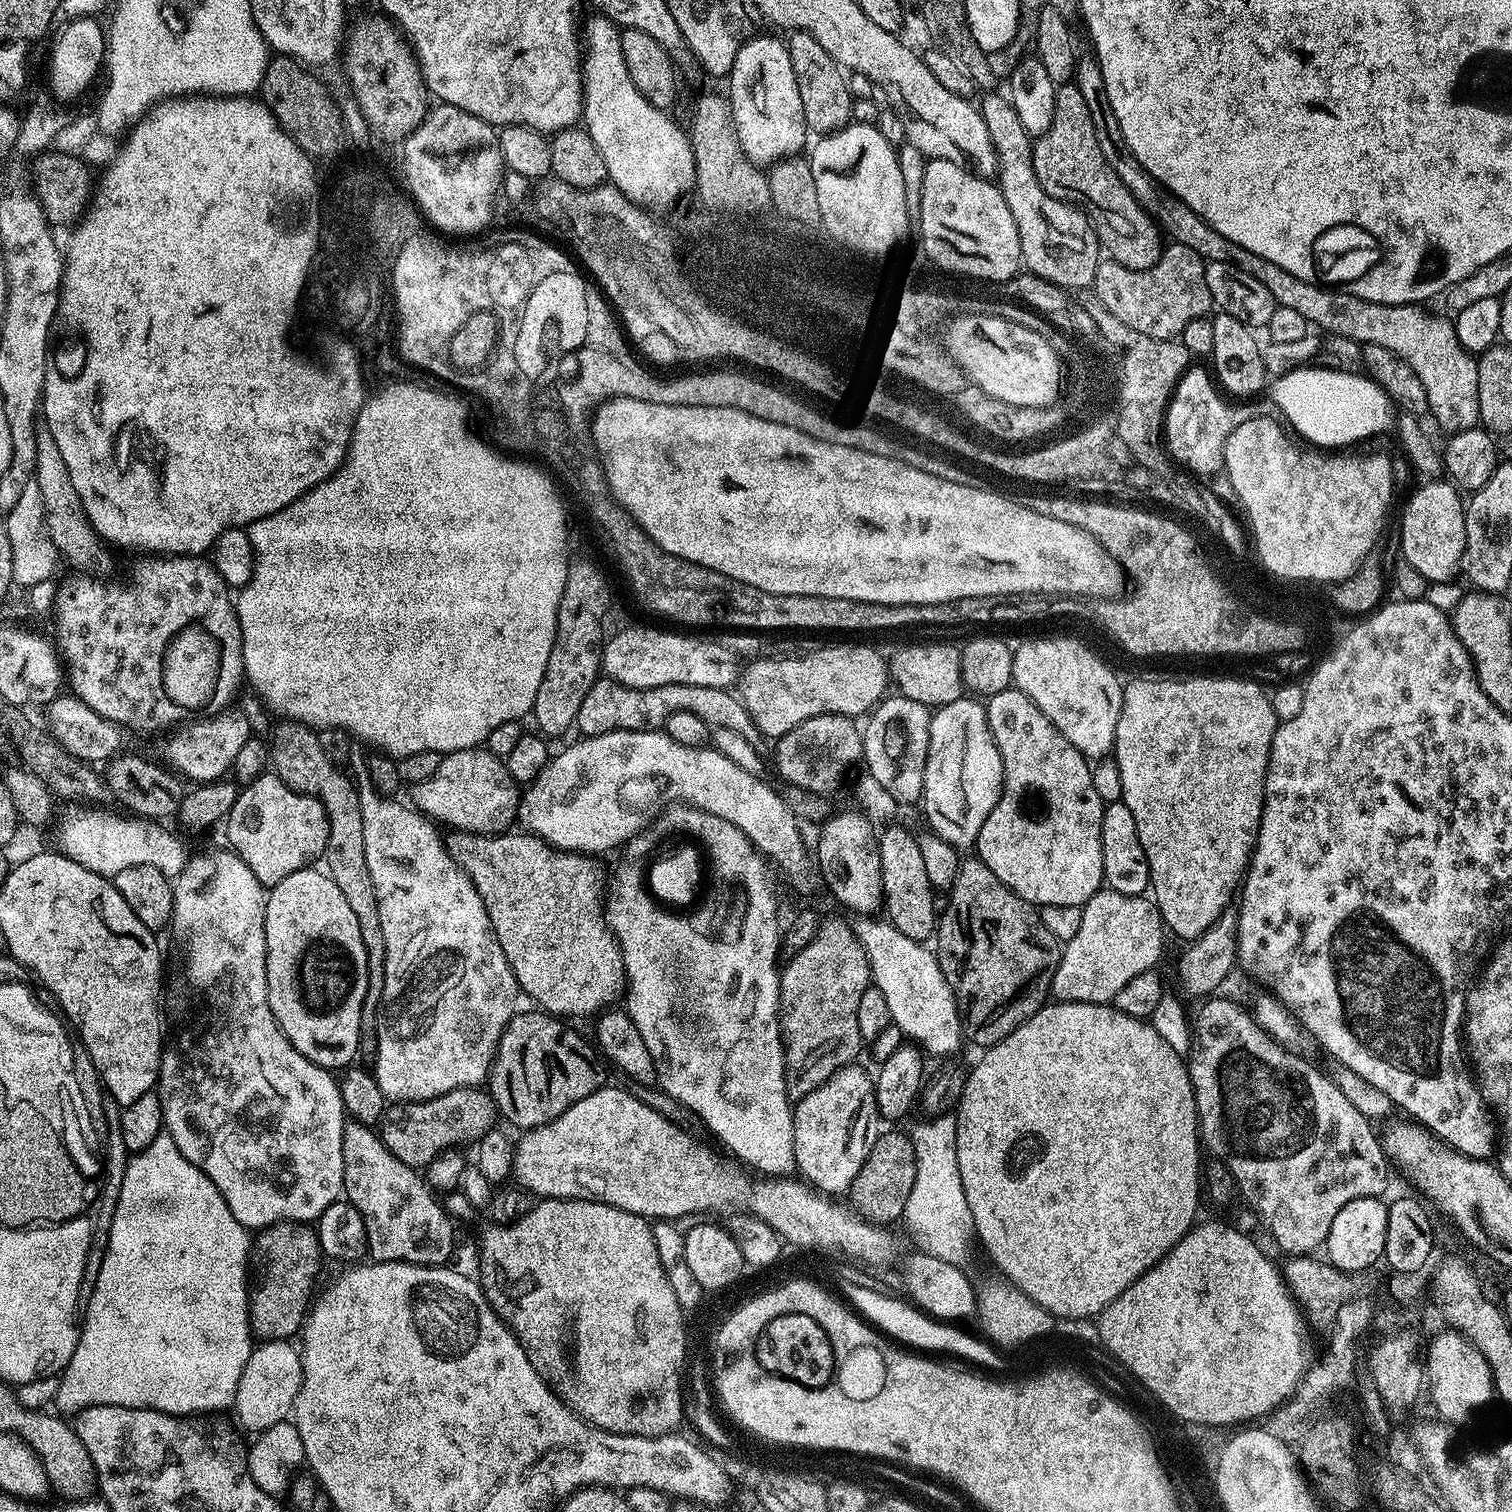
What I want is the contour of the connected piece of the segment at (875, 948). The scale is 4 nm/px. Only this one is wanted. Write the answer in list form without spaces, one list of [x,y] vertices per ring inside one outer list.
[[[860,918],[857,921],[853,923],[853,932],[868,956],[871,983],[882,992],[886,1006],[889,1007],[891,1023],[895,1027],[897,1024],[921,1049],[945,1052],[953,1046],[960,1048],[956,1043],[956,1029],[949,1019],[954,1009],[951,997],[948,996],[949,989],[945,988],[940,973],[936,971],[935,954],[931,947],[906,938],[885,919]]]

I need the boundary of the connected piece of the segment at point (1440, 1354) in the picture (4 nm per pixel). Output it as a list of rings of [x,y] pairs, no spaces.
[[[1444,1330],[1438,1336],[1440,1337],[1426,1348],[1426,1384],[1427,1387],[1432,1387],[1432,1400],[1443,1419],[1463,1420],[1475,1413],[1472,1412],[1475,1408],[1480,1408],[1488,1399],[1493,1399],[1491,1368],[1476,1345],[1461,1333]]]

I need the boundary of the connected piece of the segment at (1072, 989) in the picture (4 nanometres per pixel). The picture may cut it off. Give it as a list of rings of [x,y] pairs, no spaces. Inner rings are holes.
[[[1101,888],[1081,907],[1081,912],[1082,923],[1078,933],[1065,943],[1062,950],[1065,961],[1056,978],[1056,992],[1067,1002],[1109,1003],[1129,980],[1151,971],[1151,967],[1159,960],[1162,944],[1158,936],[1164,930],[1160,910],[1155,901],[1145,895],[1126,895]]]

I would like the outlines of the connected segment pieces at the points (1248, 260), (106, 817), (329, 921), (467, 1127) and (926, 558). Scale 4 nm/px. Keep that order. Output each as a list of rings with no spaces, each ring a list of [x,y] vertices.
[[[1077,55],[1074,83],[1078,90],[1082,90],[1082,98],[1086,98],[1086,106],[1090,106],[1090,118],[1094,118],[1094,134],[1098,138],[1098,146],[1102,149],[1106,162],[1110,162],[1110,170],[1114,170],[1114,174],[1118,174],[1118,178],[1122,178],[1122,186],[1126,186],[1126,190],[1130,190],[1130,194],[1134,194],[1136,201],[1146,209],[1149,216],[1155,219],[1157,225],[1162,229],[1163,235],[1171,243],[1186,246],[1186,250],[1190,250],[1201,261],[1226,262],[1230,266],[1238,266],[1238,270],[1246,270],[1246,274],[1250,274],[1250,278],[1262,282],[1262,286],[1266,286],[1266,290],[1270,290],[1273,301],[1277,305],[1290,306],[1290,310],[1298,310],[1298,314],[1302,314],[1302,318],[1306,318],[1309,325],[1316,327],[1317,324],[1318,327],[1325,328],[1326,331],[1333,332],[1336,336],[1349,336],[1350,339],[1356,340],[1355,342],[1360,344],[1386,346],[1386,350],[1390,350],[1398,358],[1402,358],[1402,362],[1406,362],[1406,366],[1410,366],[1410,370],[1414,370],[1414,374],[1418,374],[1418,382],[1422,382],[1422,390],[1426,390],[1426,402],[1431,419],[1436,419],[1437,426],[1442,431],[1448,432],[1447,434],[1465,432],[1480,424],[1477,357],[1473,353],[1467,352],[1462,346],[1462,342],[1458,342],[1455,323],[1449,317],[1447,320],[1446,317],[1439,316],[1436,312],[1427,312],[1427,307],[1419,304],[1379,304],[1352,296],[1349,292],[1302,282],[1302,278],[1294,278],[1294,274],[1282,270],[1282,266],[1274,266],[1274,262],[1266,262],[1266,258],[1258,258],[1258,254],[1250,254],[1250,250],[1246,250],[1246,246],[1238,246],[1238,242],[1230,242],[1230,238],[1218,234],[1218,230],[1214,230],[1214,226],[1210,226],[1198,214],[1194,214],[1194,210],[1190,210],[1190,206],[1186,206],[1186,202],[1182,202],[1177,196],[1165,191],[1157,181],[1152,179],[1152,175],[1134,159],[1130,146],[1126,146],[1126,138],[1122,138],[1122,126],[1118,126],[1118,118],[1114,118],[1110,98],[1106,98],[1102,70],[1095,55],[1091,55],[1088,60],[1083,60],[1081,55]]]
[[[92,806],[74,811],[73,817],[66,821],[63,855],[86,866],[86,870],[109,878],[130,866],[156,866],[166,877],[173,877],[186,858],[183,842],[175,840],[168,834],[156,840],[155,834],[148,832],[147,826],[144,825],[147,823],[131,815],[123,815],[119,816],[116,812],[107,812],[104,808],[92,808]]]
[[[309,866],[282,878],[267,893],[264,905],[266,934],[266,990],[268,1005],[286,1038],[319,1068],[344,1070],[353,1063],[360,1048],[360,1019],[366,1016],[364,999],[368,988],[367,950],[358,919],[345,895],[327,871]]]
[[[478,1086],[475,1088],[455,1088],[446,1094],[439,1095],[438,1098],[405,1105],[402,1110],[398,1116],[392,1120],[390,1118],[385,1123],[385,1126],[387,1126],[385,1130],[382,1130],[382,1139],[391,1153],[415,1170],[427,1167],[427,1164],[434,1157],[439,1156],[445,1151],[459,1147],[460,1145],[458,1144],[483,1139],[488,1134],[486,1132],[491,1128],[495,1120],[498,1120],[496,1104],[493,1101],[491,1093]]]
[[[619,399],[614,400],[613,407],[609,409],[609,412],[605,413],[603,422],[598,426],[598,434],[599,440],[604,442],[606,450],[609,450],[609,455],[612,456],[616,492],[620,493],[620,499],[624,500],[624,503],[632,505],[633,512],[640,512],[639,518],[645,521],[648,529],[651,529],[656,536],[662,538],[665,544],[671,547],[672,551],[688,552],[691,558],[711,563],[711,566],[721,568],[722,574],[726,574],[738,582],[746,582],[763,592],[775,592],[777,595],[782,596],[807,596],[810,592],[818,592],[822,597],[829,600],[852,599],[865,600],[868,603],[895,605],[938,603],[940,601],[964,599],[967,596],[976,596],[977,594],[1014,594],[1014,592],[1048,592],[1047,594],[1054,594],[1059,589],[1085,592],[1085,594],[1098,594],[1099,592],[1105,592],[1107,588],[1114,587],[1115,575],[1121,567],[1117,561],[1112,561],[1112,556],[1108,553],[1111,551],[1095,536],[1087,532],[1086,529],[1077,528],[1070,522],[1051,519],[1046,514],[1038,514],[1037,512],[1026,510],[1023,505],[1017,502],[1008,504],[1009,497],[1007,495],[1004,495],[1005,497],[992,496],[994,492],[991,487],[954,486],[952,482],[936,479],[934,474],[920,472],[914,466],[896,463],[895,460],[891,460],[888,457],[871,456],[866,450],[854,450],[846,446],[838,446],[834,442],[822,442],[818,438],[810,438],[810,434],[802,434],[802,430],[794,430],[794,426],[782,426],[778,422],[766,422],[762,418],[754,418],[742,410],[723,408],[722,406],[678,406],[677,404],[655,404],[645,400]]]

